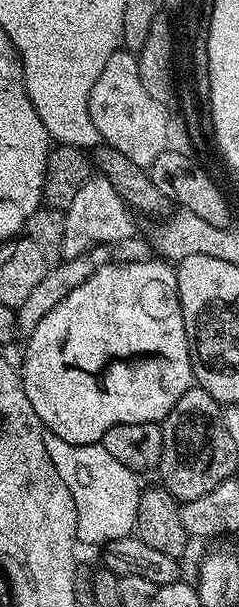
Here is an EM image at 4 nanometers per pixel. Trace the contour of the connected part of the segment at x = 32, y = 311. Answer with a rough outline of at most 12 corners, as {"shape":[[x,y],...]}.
{"shape":[[148,238],[100,243],[58,263],[16,308],[32,335],[76,286],[108,263],[150,258]]}

